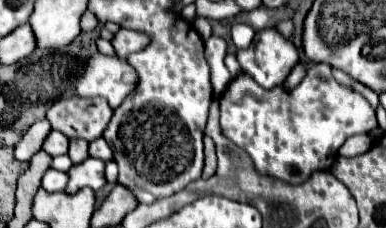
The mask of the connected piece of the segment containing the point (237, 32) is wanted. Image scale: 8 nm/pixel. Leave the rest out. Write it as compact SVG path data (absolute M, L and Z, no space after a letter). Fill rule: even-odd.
M233 24L231 26L231 38L233 38L233 44L237 48L245 48L247 44L251 44L253 34L255 34L253 28L247 24Z

